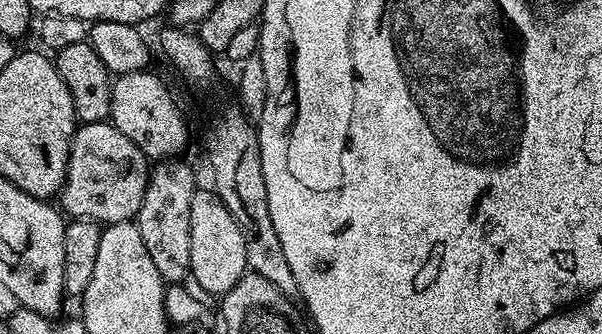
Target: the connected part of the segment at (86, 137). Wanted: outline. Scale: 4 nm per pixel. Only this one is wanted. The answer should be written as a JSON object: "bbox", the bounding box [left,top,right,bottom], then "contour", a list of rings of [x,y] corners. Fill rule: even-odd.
{"bbox":[60,120,151,226],"contour":[[[109,120],[79,124],[70,141],[66,181],[60,194],[61,212],[67,218],[97,221],[103,226],[134,221],[144,203],[151,168],[144,151]]]}

